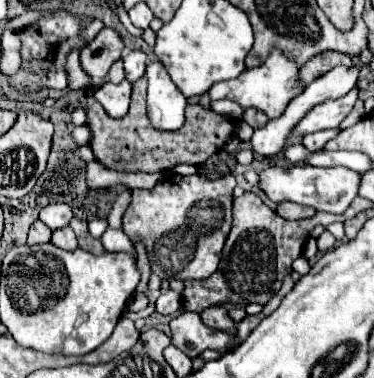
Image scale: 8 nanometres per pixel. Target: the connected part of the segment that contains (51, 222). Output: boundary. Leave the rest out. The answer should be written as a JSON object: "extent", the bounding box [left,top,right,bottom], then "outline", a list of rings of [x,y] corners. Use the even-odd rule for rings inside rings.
{"extent":[40,204,72,230],"outline":[[[48,204],[40,210],[40,220],[52,230],[64,228],[72,220],[72,208],[68,204]]]}

